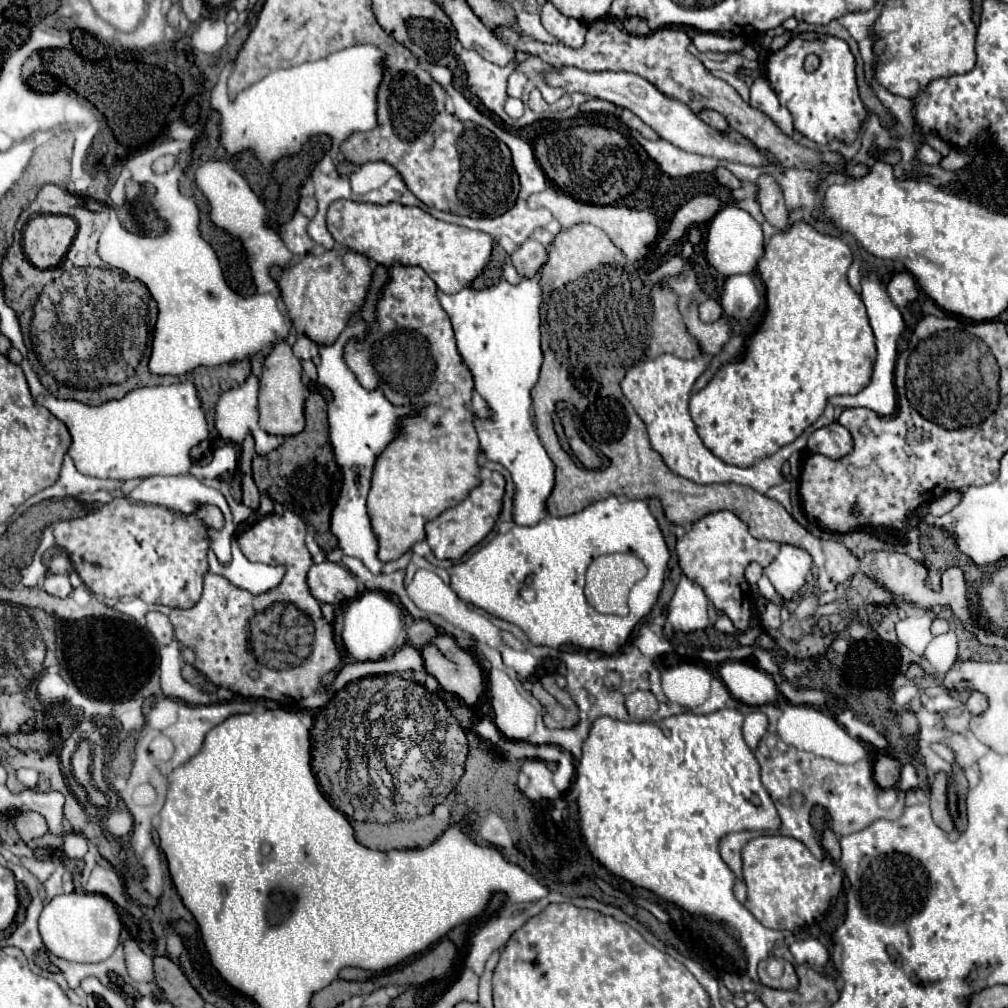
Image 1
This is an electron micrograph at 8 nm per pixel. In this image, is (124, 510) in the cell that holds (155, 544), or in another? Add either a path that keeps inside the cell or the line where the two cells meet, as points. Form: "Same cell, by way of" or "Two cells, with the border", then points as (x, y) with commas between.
Same cell, by way of (149, 528), (141, 515)

